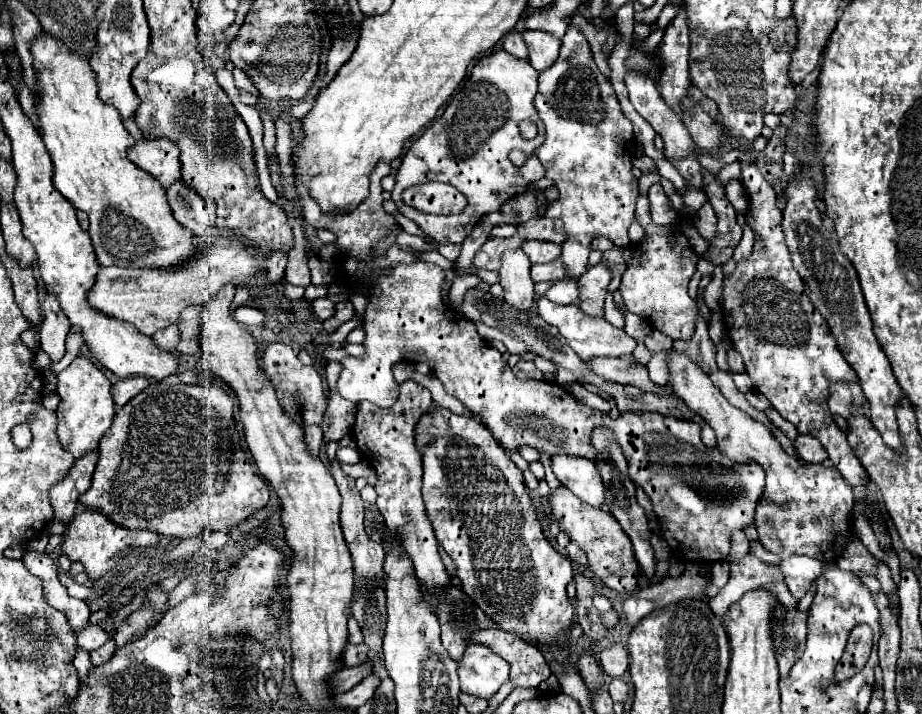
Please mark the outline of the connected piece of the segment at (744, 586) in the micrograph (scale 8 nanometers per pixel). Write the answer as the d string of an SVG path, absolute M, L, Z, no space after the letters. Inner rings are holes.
M748 553L746 557L736 559L732 563L728 585L722 587L718 591L718 595L710 599L708 605L718 617L722 617L726 613L726 609L732 603L736 603L746 591L756 589L764 583L772 583L772 581L782 581L780 569L774 565L766 565L760 559L756 559L752 553Z

